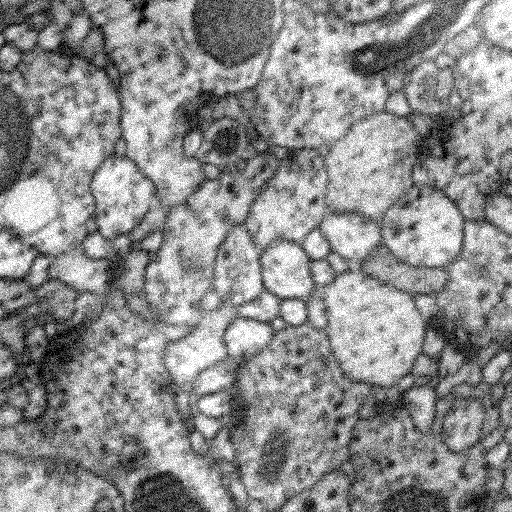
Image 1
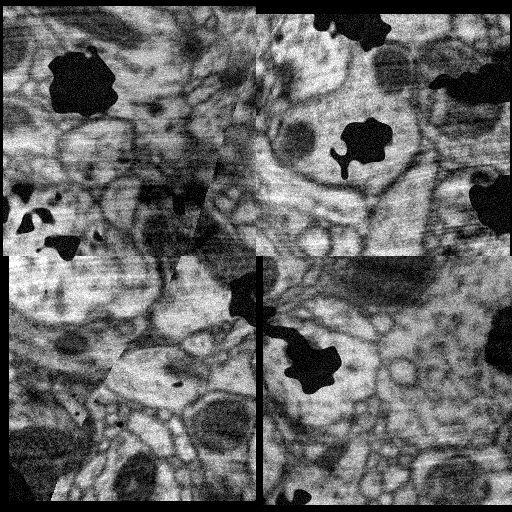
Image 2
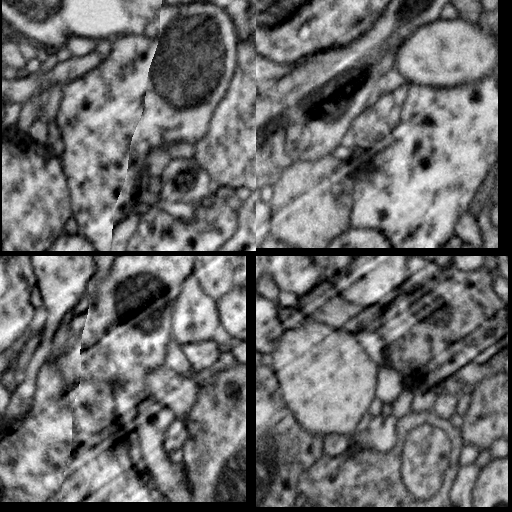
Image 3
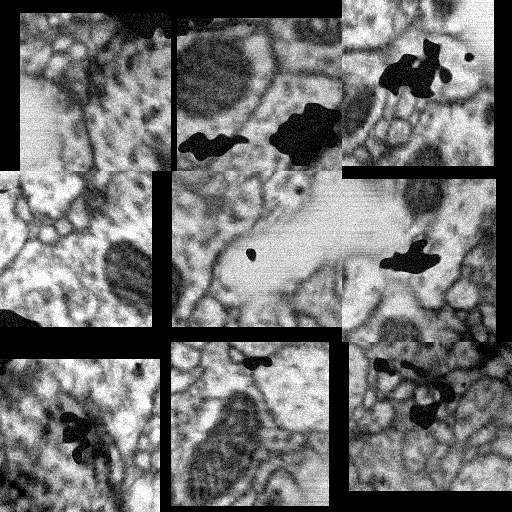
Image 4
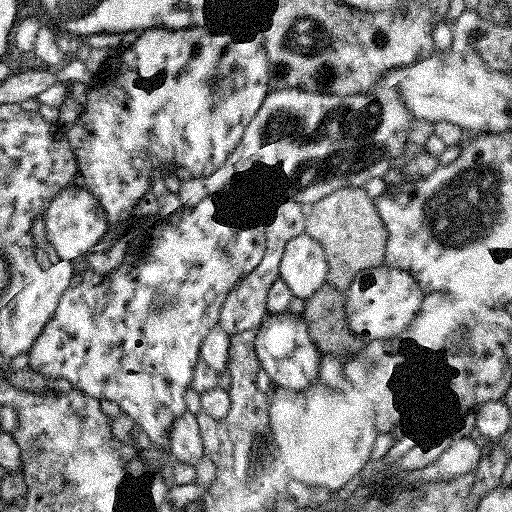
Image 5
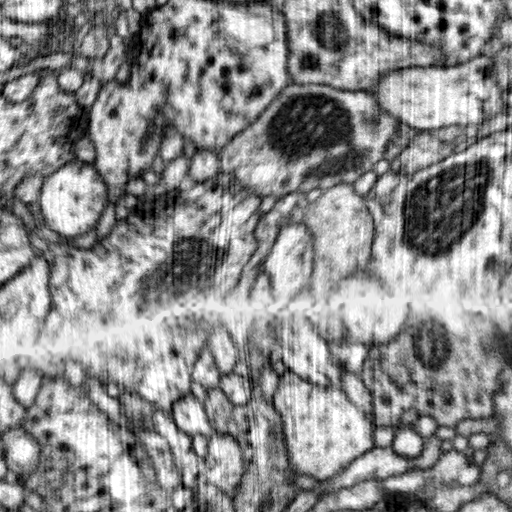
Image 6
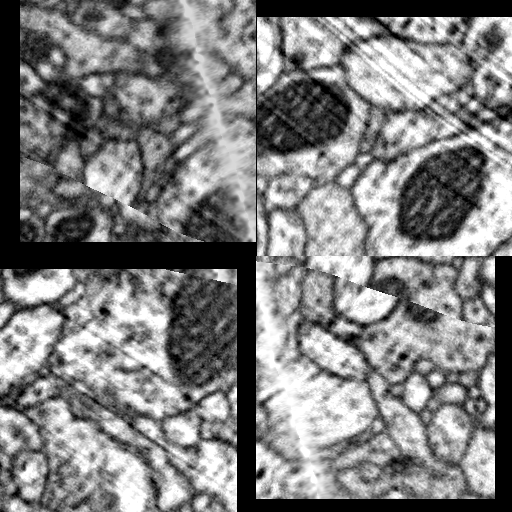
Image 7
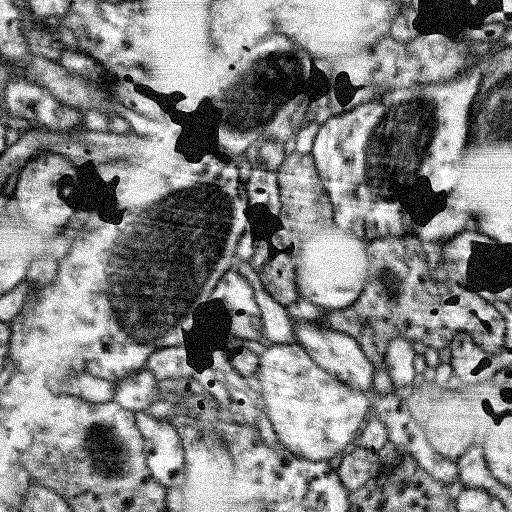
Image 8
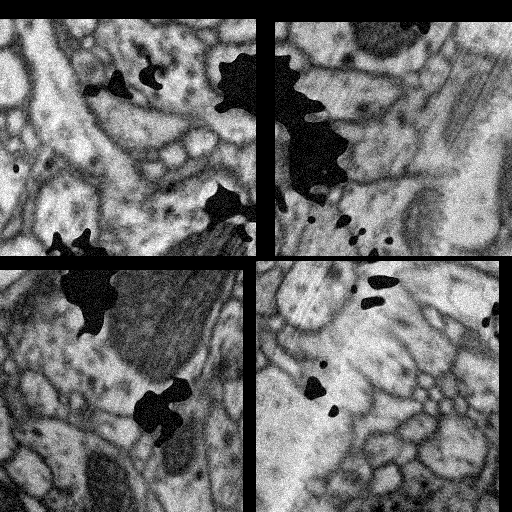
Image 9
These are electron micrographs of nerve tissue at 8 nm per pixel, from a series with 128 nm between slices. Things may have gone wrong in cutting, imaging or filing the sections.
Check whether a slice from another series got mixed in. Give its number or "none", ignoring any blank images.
2

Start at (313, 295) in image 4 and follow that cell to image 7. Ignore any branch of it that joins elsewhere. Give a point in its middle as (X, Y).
(317, 304)

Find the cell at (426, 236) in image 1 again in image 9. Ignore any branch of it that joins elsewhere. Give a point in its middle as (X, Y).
(309, 292)

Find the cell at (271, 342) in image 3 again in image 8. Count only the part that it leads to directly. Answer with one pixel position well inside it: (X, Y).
(340, 355)

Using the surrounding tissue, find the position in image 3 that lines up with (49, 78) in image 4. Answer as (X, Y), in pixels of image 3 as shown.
(16, 135)

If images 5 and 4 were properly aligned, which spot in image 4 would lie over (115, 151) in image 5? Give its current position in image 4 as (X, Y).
(119, 132)

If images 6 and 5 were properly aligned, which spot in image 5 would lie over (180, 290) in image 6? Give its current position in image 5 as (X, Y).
(192, 296)

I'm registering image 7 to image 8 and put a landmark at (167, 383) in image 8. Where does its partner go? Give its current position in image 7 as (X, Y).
(197, 429)

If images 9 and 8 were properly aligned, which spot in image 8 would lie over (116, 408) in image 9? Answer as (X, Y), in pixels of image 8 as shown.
(113, 368)

